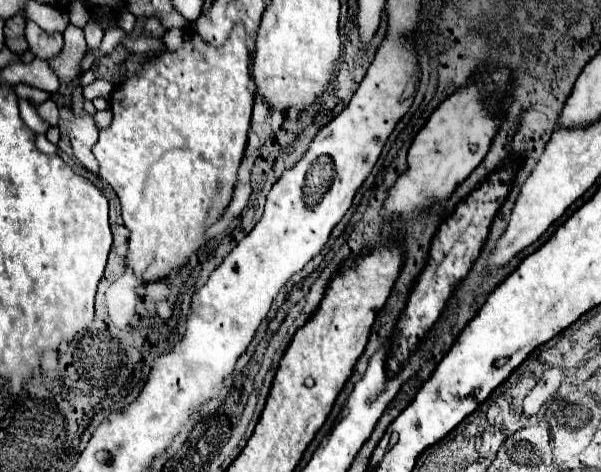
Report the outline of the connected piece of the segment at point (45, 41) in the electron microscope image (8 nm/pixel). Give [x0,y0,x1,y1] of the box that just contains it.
[25,21,64,59]

